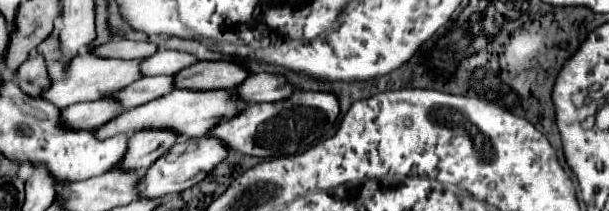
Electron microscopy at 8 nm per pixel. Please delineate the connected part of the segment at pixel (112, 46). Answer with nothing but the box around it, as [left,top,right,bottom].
[89,40,157,60]

